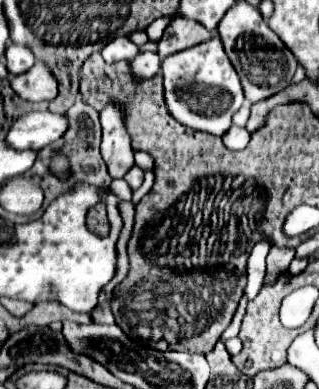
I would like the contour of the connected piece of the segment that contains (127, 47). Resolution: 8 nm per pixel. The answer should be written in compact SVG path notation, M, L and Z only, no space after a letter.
M119 36L115 40L111 40L105 48L103 48L103 60L107 64L113 64L113 62L119 62L119 60L127 60L131 62L137 54L139 54L139 48L127 38L127 36Z

